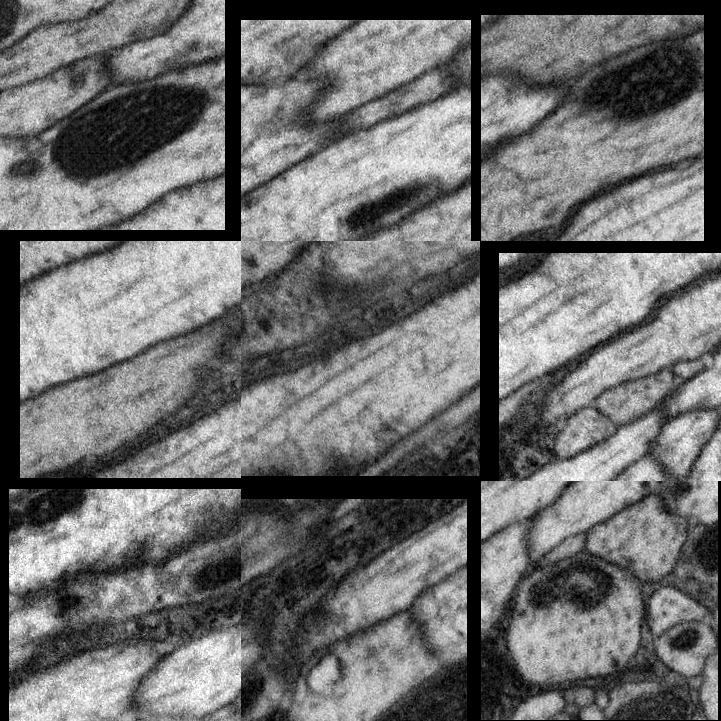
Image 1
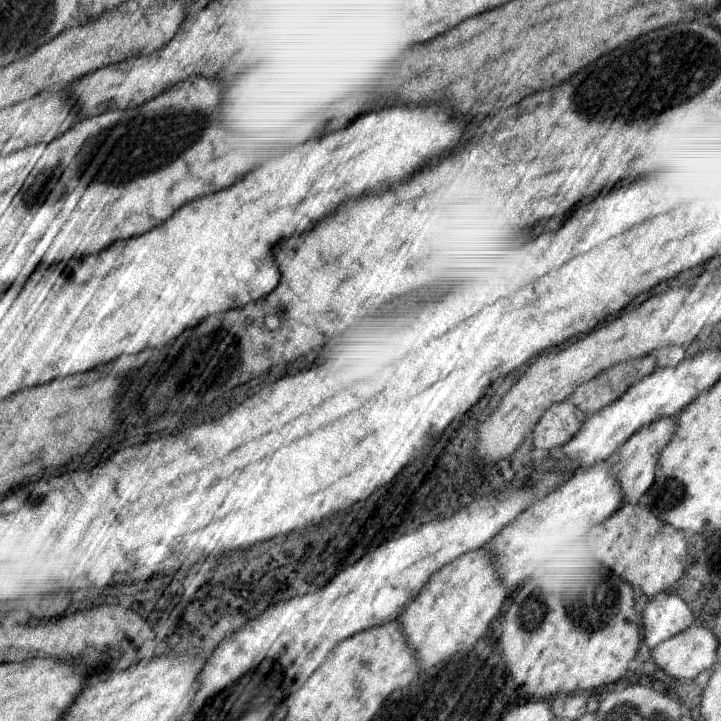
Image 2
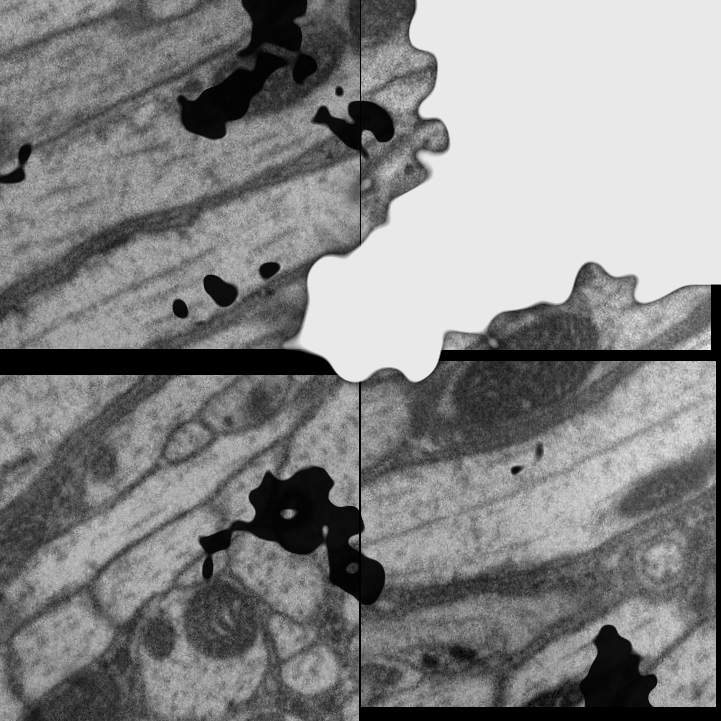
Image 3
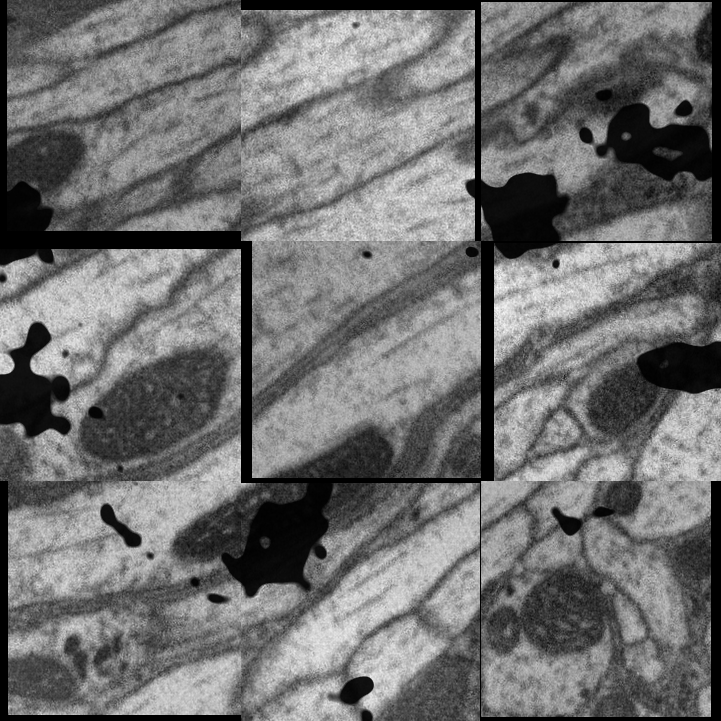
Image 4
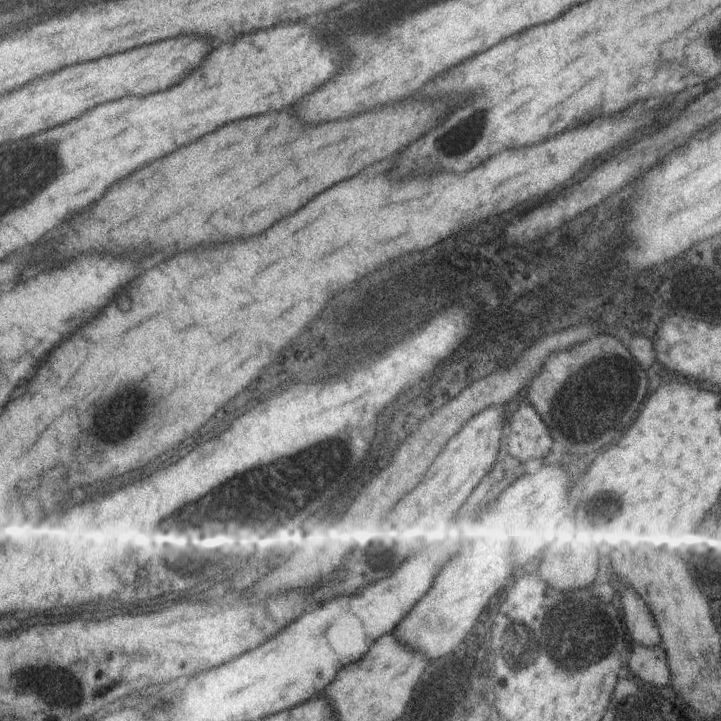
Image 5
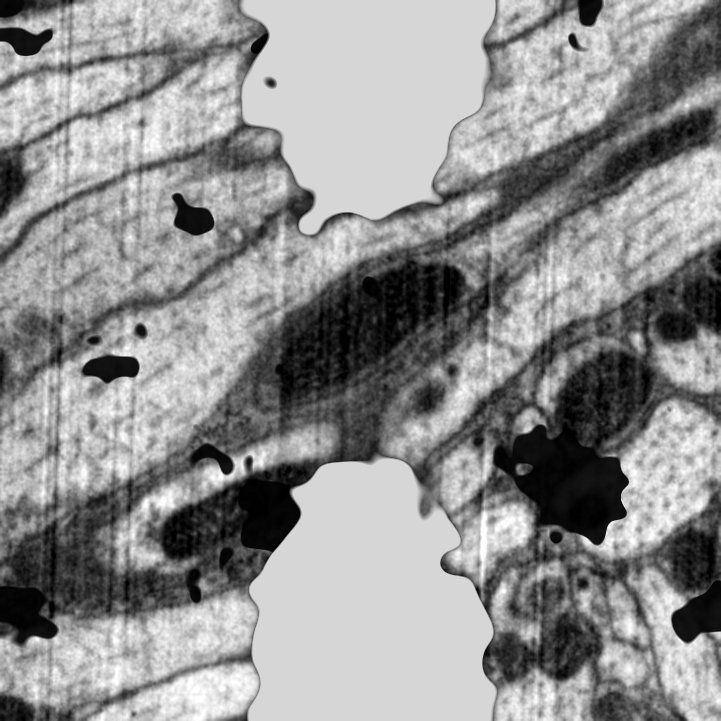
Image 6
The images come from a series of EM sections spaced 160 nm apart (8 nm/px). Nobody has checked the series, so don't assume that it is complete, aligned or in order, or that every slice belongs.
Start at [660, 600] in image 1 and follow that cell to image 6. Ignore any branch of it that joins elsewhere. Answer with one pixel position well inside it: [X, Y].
[626, 621]

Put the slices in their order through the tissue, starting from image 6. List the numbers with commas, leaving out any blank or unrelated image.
6, 5, 4, 3, 2, 1

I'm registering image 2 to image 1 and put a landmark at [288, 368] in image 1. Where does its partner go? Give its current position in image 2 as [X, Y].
[289, 373]

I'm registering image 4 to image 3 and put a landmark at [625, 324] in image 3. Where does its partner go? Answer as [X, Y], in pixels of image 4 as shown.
[286, 332]

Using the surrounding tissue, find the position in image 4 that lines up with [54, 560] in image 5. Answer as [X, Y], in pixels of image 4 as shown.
[52, 556]

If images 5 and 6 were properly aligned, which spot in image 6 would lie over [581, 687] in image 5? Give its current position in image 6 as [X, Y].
[571, 687]

